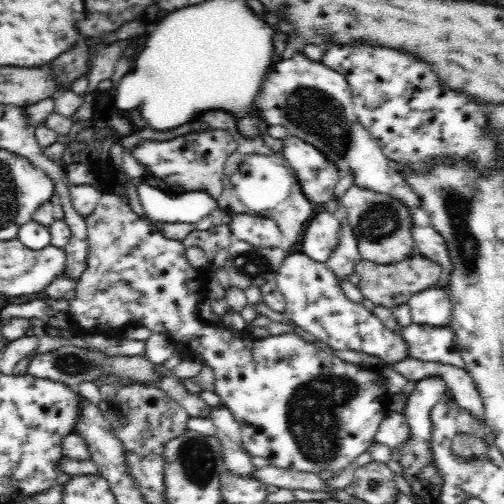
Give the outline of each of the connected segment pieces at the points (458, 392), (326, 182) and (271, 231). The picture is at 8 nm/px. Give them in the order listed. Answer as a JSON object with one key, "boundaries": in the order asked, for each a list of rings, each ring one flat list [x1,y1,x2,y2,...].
{"boundaries":[[[402,360,392,364,396,372,406,376,410,382,420,382,426,378,442,376,448,384,448,390,454,390,454,400,460,408,466,408,466,412,486,420,484,416,484,402,476,390,474,378,466,368,454,366,454,364,438,364,438,362,426,362,426,360]],[[284,138,284,158,296,174,300,190,308,202,322,208,334,198,340,172,324,154,302,138]],[[236,214,232,216,232,222,228,226,236,242,248,242,256,248,276,248,282,246,284,240,276,222,266,216]]]}

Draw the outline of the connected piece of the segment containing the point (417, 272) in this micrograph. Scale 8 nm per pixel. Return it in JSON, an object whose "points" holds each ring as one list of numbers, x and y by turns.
{"points":[[414,254,412,258,406,258,398,264,374,264,368,260,360,260,356,264,356,276,358,276,358,288,362,290,366,300,372,300,376,306,384,306,384,308,396,308,400,304,408,304,408,300,418,294,424,292,426,288,436,288,446,280,444,268,434,262,432,258]]}

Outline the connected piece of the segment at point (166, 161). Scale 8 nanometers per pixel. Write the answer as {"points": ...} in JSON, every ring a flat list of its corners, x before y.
{"points":[[208,130,208,132,194,132,186,136,178,136,168,142,142,142,138,148,132,150,134,158,148,166,148,176,158,178,166,190,174,190,176,194,192,192,192,190,206,190,218,200,222,196,222,170,226,158,236,150,238,142,224,130]]}

